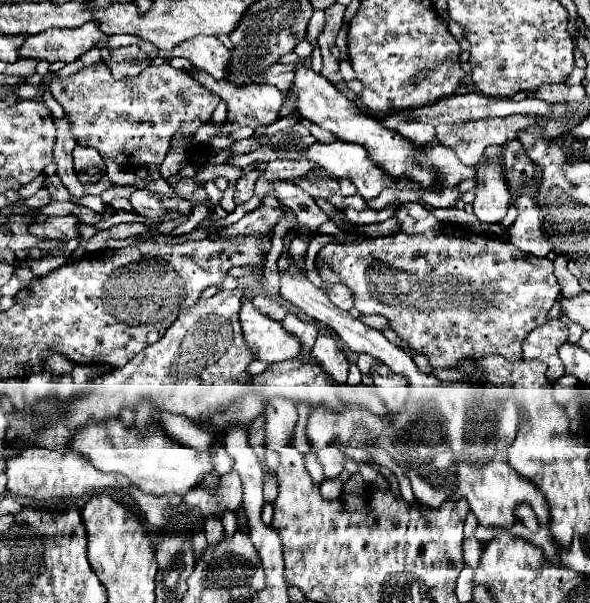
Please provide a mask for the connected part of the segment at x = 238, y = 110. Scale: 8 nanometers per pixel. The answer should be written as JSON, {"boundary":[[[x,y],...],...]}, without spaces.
{"boundary":[[[194,70],[192,78],[196,78],[196,82],[200,82],[204,88],[216,92],[220,98],[224,96],[226,90],[226,106],[228,106],[228,116],[226,116],[226,126],[224,126],[224,138],[228,138],[234,128],[240,126],[250,126],[250,128],[258,128],[258,126],[268,126],[272,122],[278,120],[278,110],[284,104],[284,92],[280,92],[274,86],[264,86],[264,84],[248,84],[248,86],[232,86],[232,82],[228,80],[214,80],[210,74],[204,74],[202,70]]]}

